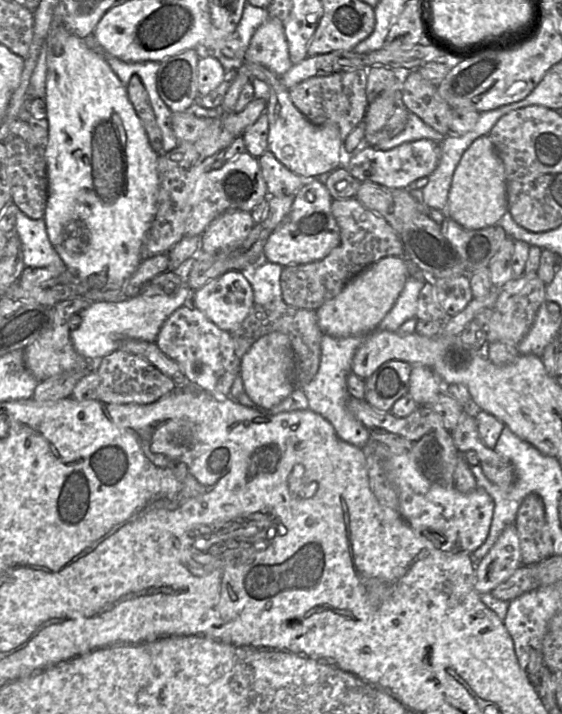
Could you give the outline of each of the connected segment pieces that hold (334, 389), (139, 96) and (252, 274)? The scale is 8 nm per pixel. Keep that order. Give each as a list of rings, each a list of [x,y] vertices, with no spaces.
[[[323,335],[321,340],[321,359],[317,374],[301,389],[308,400],[308,409],[327,419],[341,440],[360,448],[365,448],[368,445],[370,433],[347,409],[347,401],[350,397],[347,390],[347,376],[351,372],[354,354],[364,343],[366,337],[340,338]]]
[[[132,75],[126,89],[128,98],[142,122],[152,149],[157,153],[167,153],[163,152],[162,133],[157,124],[147,91],[138,75]]]
[[[269,262],[256,265],[250,270],[244,270],[245,277],[253,289],[253,299],[255,304],[265,305],[273,301],[282,300],[280,286],[280,275],[283,266]]]

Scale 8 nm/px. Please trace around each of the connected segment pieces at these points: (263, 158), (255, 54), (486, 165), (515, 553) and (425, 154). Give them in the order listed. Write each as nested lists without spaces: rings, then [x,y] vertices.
[[[267,150],[259,158],[259,165],[271,196],[295,196],[302,186],[302,178],[285,167],[272,152]]]
[[[269,17],[254,33],[245,53],[245,63],[265,66],[278,76],[291,69],[284,23]]]
[[[488,135],[477,138],[463,153],[453,174],[446,217],[468,230],[496,225],[508,212],[504,165]]]
[[[515,524],[508,525],[497,541],[476,565],[475,590],[490,593],[509,579],[521,566],[520,540]]]
[[[429,139],[404,143],[393,149],[382,151],[373,145],[357,149],[350,158],[348,171],[361,182],[371,181],[389,188],[408,189],[420,178],[428,177],[437,167],[440,158],[440,145]]]

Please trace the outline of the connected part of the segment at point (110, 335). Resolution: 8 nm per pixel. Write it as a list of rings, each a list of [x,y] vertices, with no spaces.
[[[190,257],[173,270],[180,278],[180,286],[172,294],[165,294],[159,285],[146,283],[136,297],[121,302],[101,301],[82,310],[79,313],[81,324],[70,333],[76,352],[89,361],[100,361],[120,350],[127,339],[155,342],[163,323],[175,310],[184,305],[193,306],[191,297],[194,291],[188,285],[193,264],[194,259]]]

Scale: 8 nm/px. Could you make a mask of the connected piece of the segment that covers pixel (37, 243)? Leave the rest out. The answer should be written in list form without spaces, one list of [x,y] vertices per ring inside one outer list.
[[[17,207],[15,229],[21,241],[26,267],[63,268],[66,266],[48,238],[43,218],[31,219]]]

